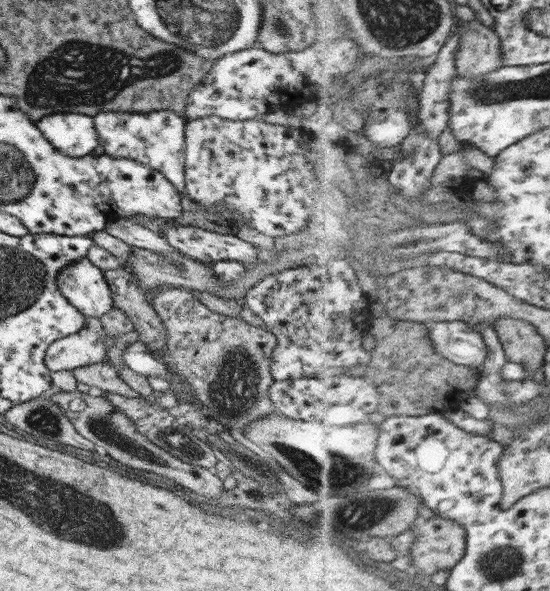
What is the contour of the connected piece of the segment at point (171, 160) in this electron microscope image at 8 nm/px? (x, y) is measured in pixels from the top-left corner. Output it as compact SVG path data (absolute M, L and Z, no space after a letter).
M172 111L152 112L98 112L92 116L103 154L132 159L132 161L159 171L178 193L185 192L184 185L184 134L185 119Z

